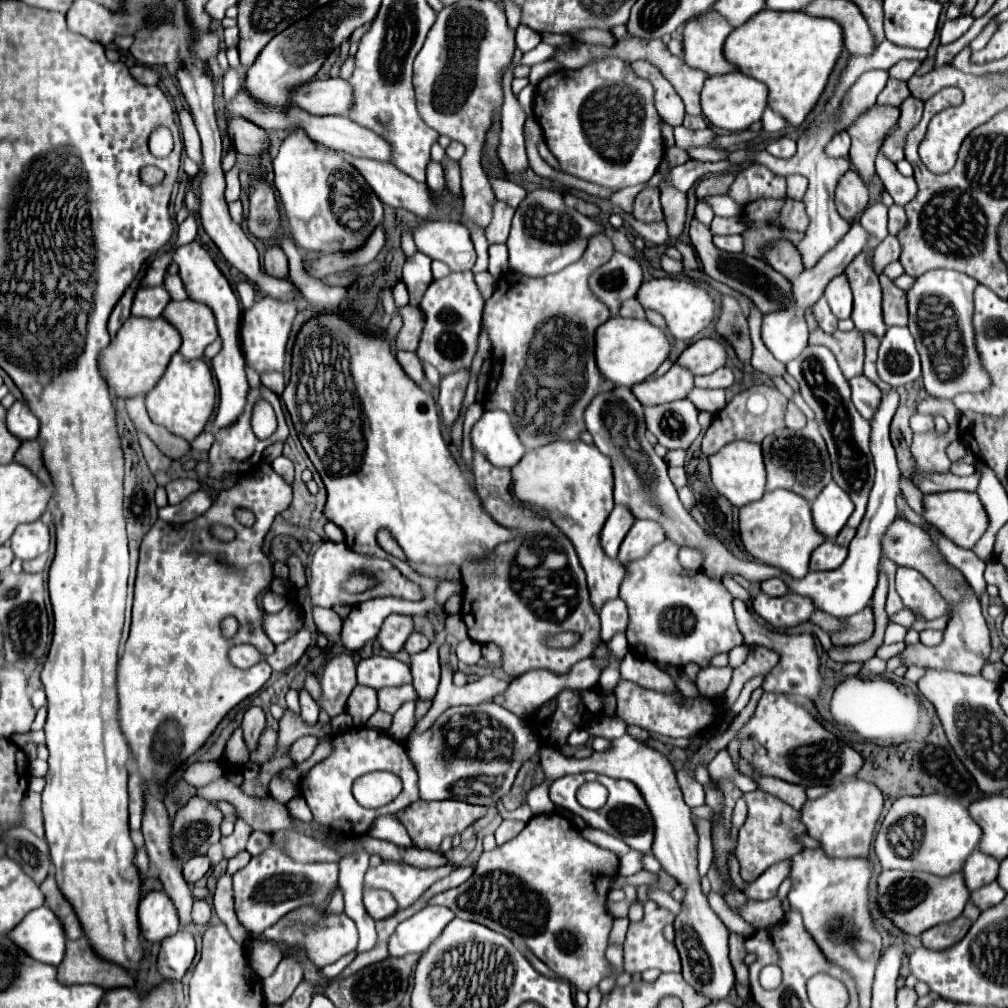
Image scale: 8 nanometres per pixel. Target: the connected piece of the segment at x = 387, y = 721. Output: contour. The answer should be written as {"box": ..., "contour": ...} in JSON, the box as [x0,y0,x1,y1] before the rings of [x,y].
{"box":[366,712,392,730],"contour":[[[374,712],[372,716],[370,716],[370,720],[366,722],[366,726],[370,726],[370,728],[380,728],[380,730],[388,730],[390,726],[392,726],[392,714],[386,714],[386,712]]]}

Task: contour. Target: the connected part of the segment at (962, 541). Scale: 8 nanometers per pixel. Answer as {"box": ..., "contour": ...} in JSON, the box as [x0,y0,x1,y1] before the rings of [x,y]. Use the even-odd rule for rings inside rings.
{"box":[922,492,988,548],"contour":[[[940,492],[926,494],[922,498],[924,518],[934,524],[946,538],[950,538],[960,548],[972,548],[988,528],[988,516],[976,492]]]}

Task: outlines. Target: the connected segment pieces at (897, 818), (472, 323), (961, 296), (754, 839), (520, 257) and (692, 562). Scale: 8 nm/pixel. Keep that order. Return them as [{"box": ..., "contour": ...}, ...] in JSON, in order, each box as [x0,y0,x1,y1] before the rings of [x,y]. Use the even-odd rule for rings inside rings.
[{"box":[874,794,980,876],"contour":[[[942,794],[902,796],[886,814],[876,834],[874,850],[882,868],[920,870],[936,876],[948,876],[962,870],[968,854],[978,848],[980,836],[980,826],[970,818],[958,798]]]},{"box":[416,272,484,376],"contour":[[[452,272],[442,280],[434,280],[420,302],[420,310],[424,312],[426,324],[416,352],[418,358],[436,366],[436,370],[442,376],[454,370],[470,368],[472,358],[476,354],[482,308],[484,308],[484,300],[476,288],[472,272]]]},{"box":[908,270,988,400],"contour":[[[930,270],[914,280],[908,296],[910,332],[922,358],[922,378],[928,394],[952,400],[960,392],[982,392],[988,388],[988,374],[980,366],[972,338],[972,292],[978,282],[956,270]],[[932,294],[946,298],[936,306],[936,328],[932,330]],[[948,304],[948,306],[946,306]],[[946,328],[946,330],[942,330]]]},{"box":[736,790,806,882],"contour":[[[762,790],[748,792],[744,794],[744,800],[748,804],[748,818],[744,826],[738,832],[738,848],[736,848],[736,858],[740,862],[740,876],[746,882],[752,882],[758,878],[768,866],[792,858],[804,846],[798,842],[798,836],[806,834],[806,826],[800,820],[800,812],[782,802],[780,798],[766,794]]]},{"box":[506,188,636,278],"contour":[[[548,188],[530,190],[526,194],[526,198],[520,202],[520,206],[516,208],[512,230],[510,230],[510,236],[506,242],[508,252],[510,252],[510,270],[516,270],[530,278],[554,274],[554,272],[566,268],[568,264],[580,260],[580,256],[586,250],[588,238],[598,232],[606,232],[612,238],[618,252],[636,256],[636,250],[624,232],[614,230],[614,228],[604,228],[604,226],[596,224],[594,220],[590,220],[588,216],[580,214],[578,210],[568,208],[564,204],[564,196],[560,192],[548,190]]]},{"box":[678,548,700,570],"contour":[[[682,548],[678,552],[678,560],[686,570],[700,570],[700,552],[692,548]]]}]

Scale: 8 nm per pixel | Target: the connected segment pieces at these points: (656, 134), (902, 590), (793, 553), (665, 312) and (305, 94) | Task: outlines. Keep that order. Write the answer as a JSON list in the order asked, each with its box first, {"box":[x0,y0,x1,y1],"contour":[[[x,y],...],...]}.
[{"box":[534,58,664,188],"contour":[[[598,58],[580,70],[558,70],[536,86],[534,92],[534,118],[538,120],[548,150],[560,162],[562,172],[582,180],[596,182],[608,188],[626,188],[646,184],[664,156],[664,140],[660,116],[654,108],[654,88],[648,80],[636,76],[632,66],[620,58]]]},{"box":[896,568,944,620],"contour":[[[898,568],[896,570],[896,590],[904,602],[904,606],[924,618],[934,620],[944,614],[944,598],[936,592],[936,588],[918,572],[912,568]]]},{"box":[738,490,826,578],"contour":[[[774,490],[766,492],[760,500],[746,504],[738,512],[740,540],[748,554],[756,560],[776,566],[794,578],[804,578],[808,572],[810,554],[816,546],[820,546],[826,538],[814,528],[810,504],[790,490]]]},{"box":[636,278,716,340],"contour":[[[654,278],[648,282],[642,282],[636,300],[642,304],[644,310],[654,310],[664,316],[668,330],[678,340],[690,340],[698,332],[702,332],[714,318],[716,318],[716,302],[710,298],[710,294],[700,288],[698,284],[690,280],[680,278]]]},{"box":[292,78,354,116],"contour":[[[342,78],[312,80],[304,86],[294,88],[292,92],[292,104],[316,116],[348,116],[354,106],[352,100],[352,86],[348,80]]]}]

